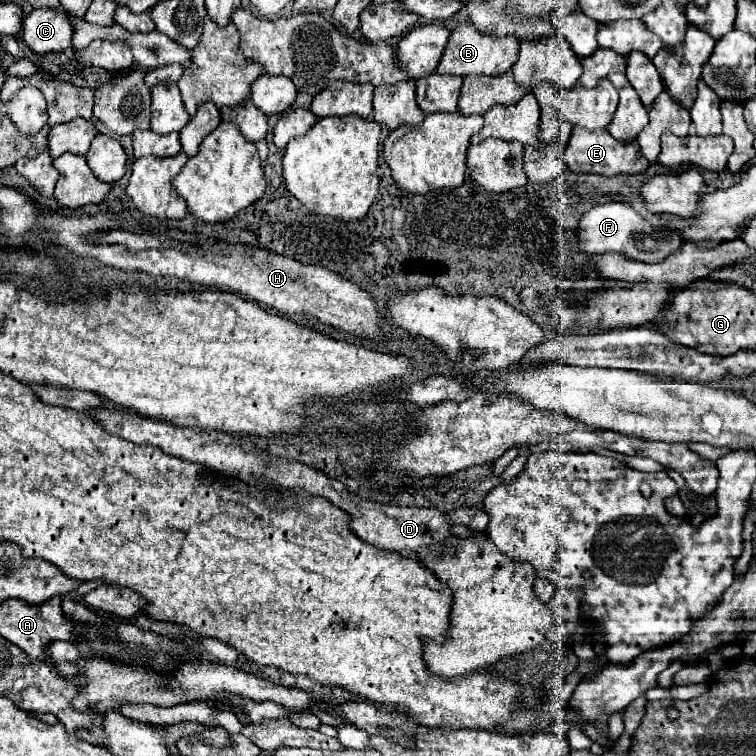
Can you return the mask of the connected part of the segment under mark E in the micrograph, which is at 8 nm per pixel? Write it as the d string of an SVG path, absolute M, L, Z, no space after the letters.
M575 126L569 148L565 152L565 162L575 174L601 174L601 176L619 176L619 174L637 174L649 167L649 161L639 156L637 142L619 142L607 130L585 130Z

